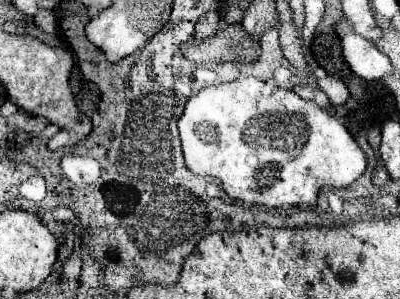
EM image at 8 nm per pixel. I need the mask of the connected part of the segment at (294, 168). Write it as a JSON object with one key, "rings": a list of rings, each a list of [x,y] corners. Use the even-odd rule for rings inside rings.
{"rings":[[[240,78],[234,82],[226,82],[220,86],[208,86],[202,88],[196,96],[192,96],[186,102],[186,108],[178,120],[178,130],[180,130],[180,142],[182,142],[182,152],[184,152],[184,164],[188,166],[190,172],[198,174],[198,176],[206,176],[206,178],[214,178],[220,182],[222,190],[232,198],[232,200],[240,200],[248,206],[260,204],[266,208],[280,208],[284,204],[288,206],[314,206],[318,192],[324,186],[330,188],[348,188],[352,186],[366,170],[366,154],[362,152],[362,148],[354,142],[354,138],[350,136],[350,132],[344,128],[344,124],[340,124],[334,116],[330,116],[326,110],[318,108],[314,102],[310,100],[302,100],[298,94],[294,94],[292,90],[282,90],[282,88],[266,88],[266,84],[258,78]]]}

